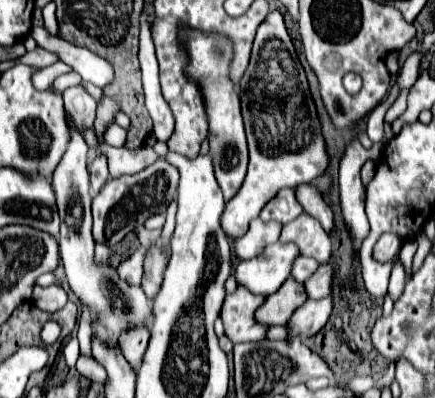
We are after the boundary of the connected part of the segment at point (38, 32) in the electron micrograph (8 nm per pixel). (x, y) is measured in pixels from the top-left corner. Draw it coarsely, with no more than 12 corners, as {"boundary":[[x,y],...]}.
{"boundary":[[31,28],[41,48],[57,54],[83,80],[103,88],[111,64],[91,50]]}

